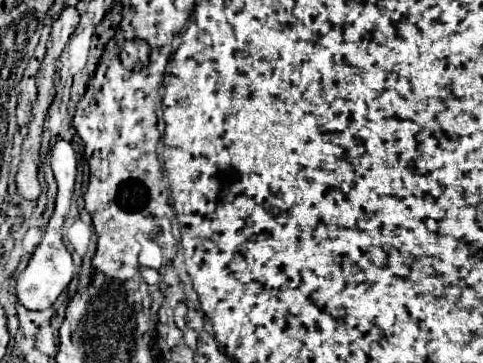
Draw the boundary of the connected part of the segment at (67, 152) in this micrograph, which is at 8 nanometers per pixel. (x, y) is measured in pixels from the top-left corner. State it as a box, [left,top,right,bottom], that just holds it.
[51,142,77,214]

